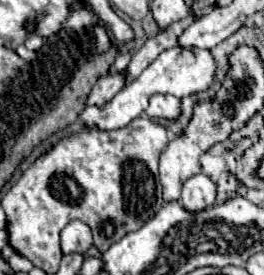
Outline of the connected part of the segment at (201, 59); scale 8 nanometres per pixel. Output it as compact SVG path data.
M173 47L173 49L167 49L133 83L123 87L111 99L111 103L107 103L101 109L99 107L85 107L79 115L81 123L87 125L87 127L97 127L101 131L125 127L131 119L145 113L151 95L155 95L155 93L165 93L165 95L175 95L175 97L197 95L197 93L207 91L211 87L211 83L215 79L215 73L217 73L217 65L215 65L215 59L213 59L209 49L199 49L199 47L191 47L191 49Z

